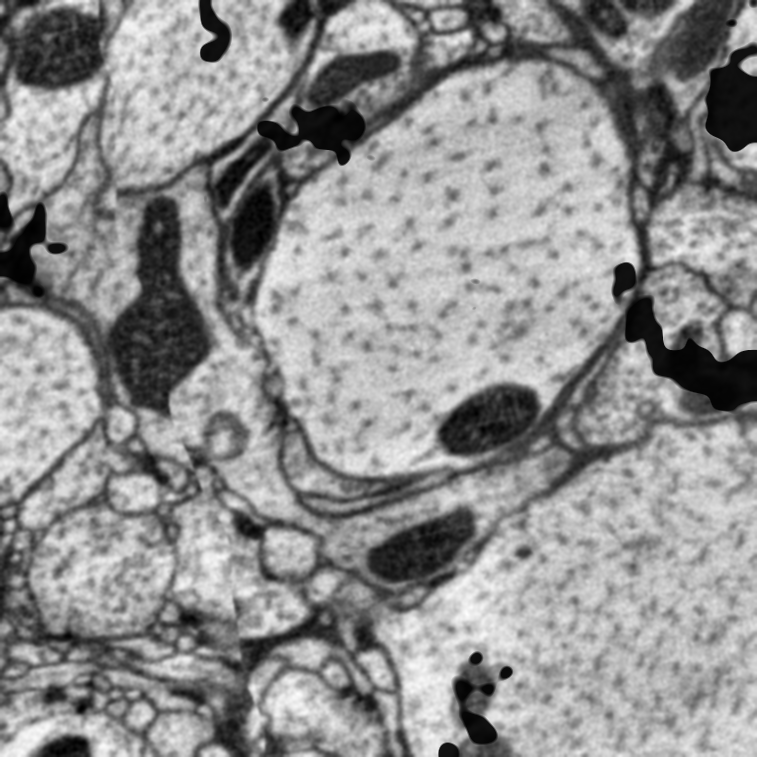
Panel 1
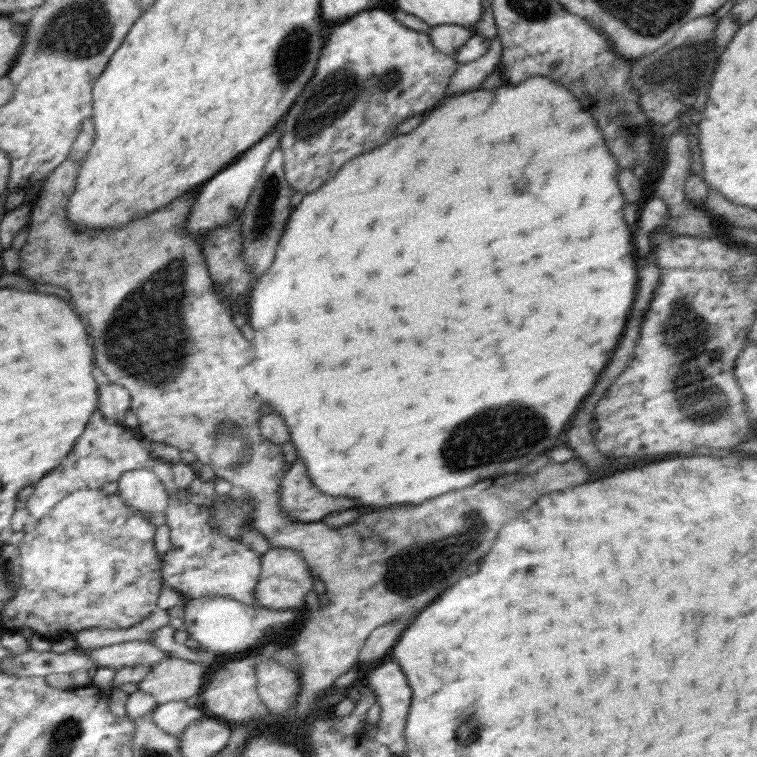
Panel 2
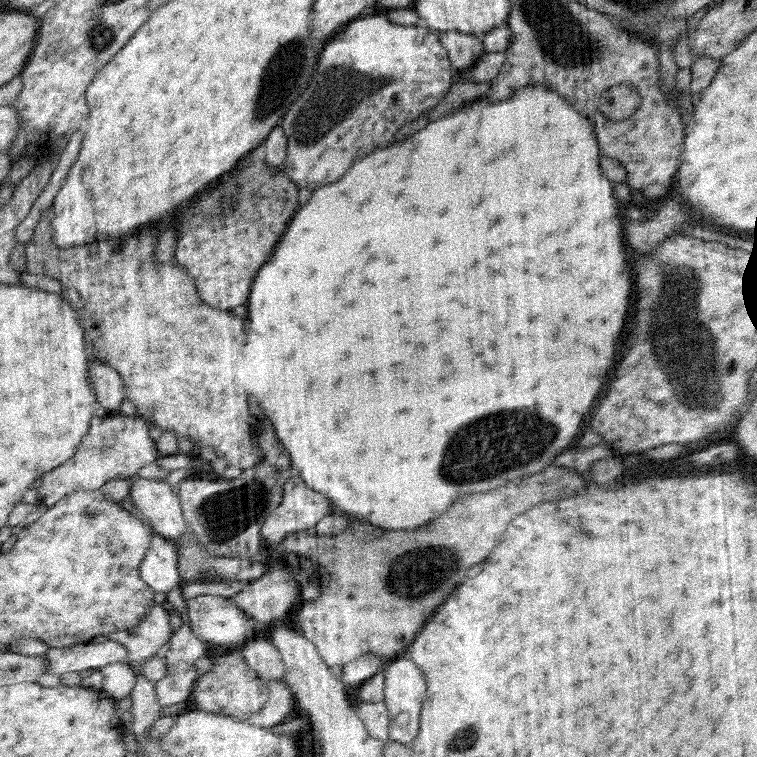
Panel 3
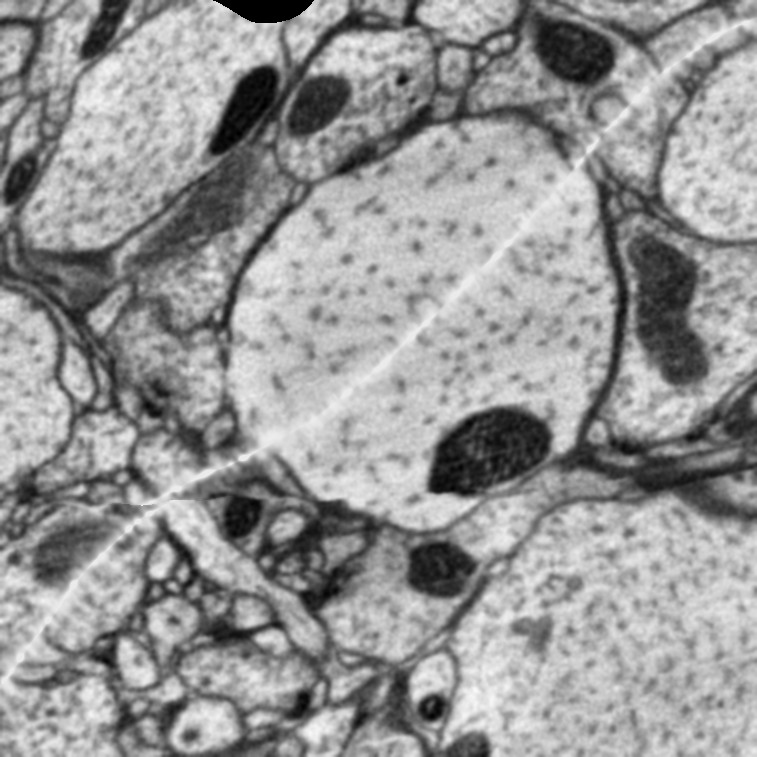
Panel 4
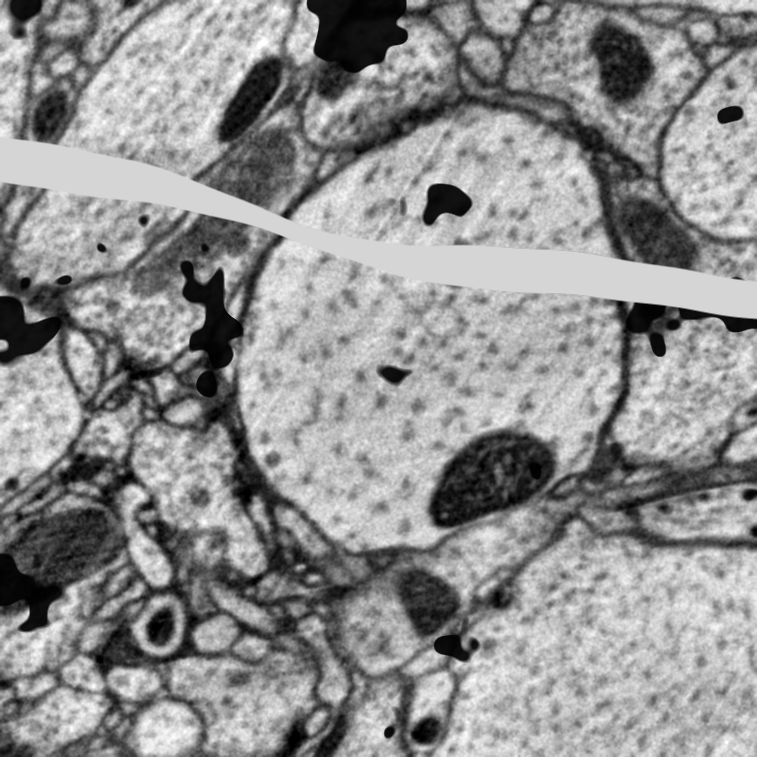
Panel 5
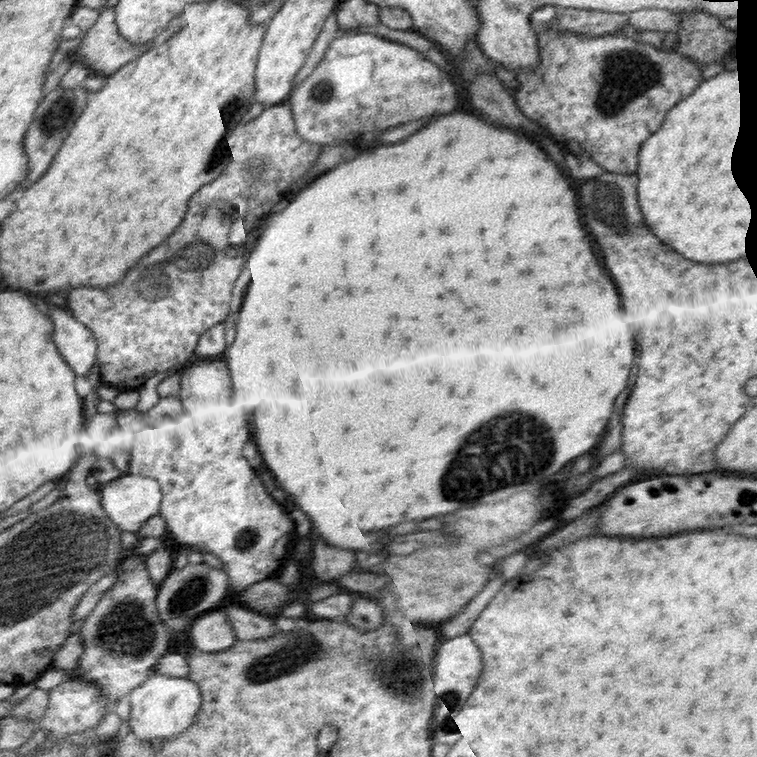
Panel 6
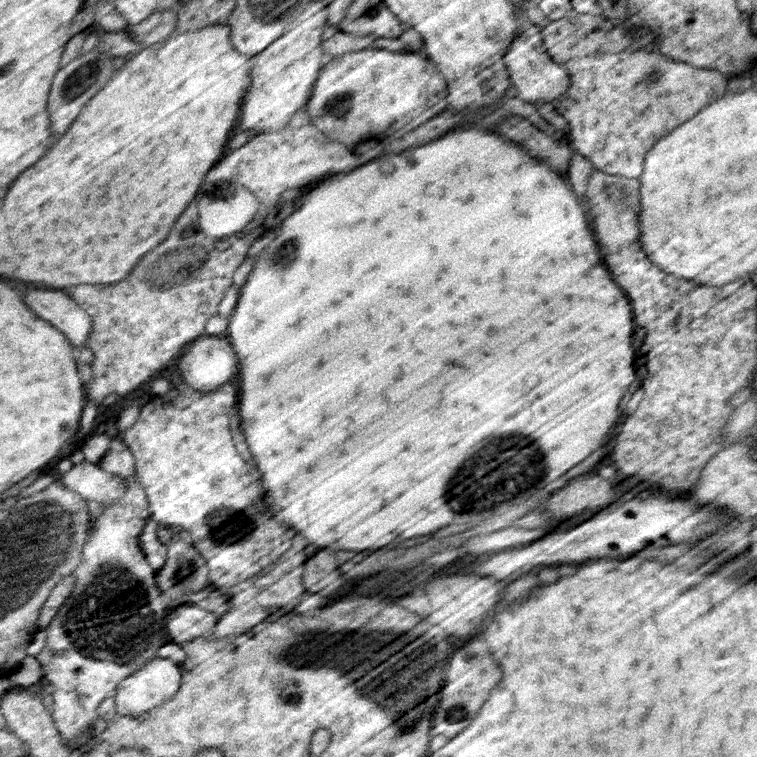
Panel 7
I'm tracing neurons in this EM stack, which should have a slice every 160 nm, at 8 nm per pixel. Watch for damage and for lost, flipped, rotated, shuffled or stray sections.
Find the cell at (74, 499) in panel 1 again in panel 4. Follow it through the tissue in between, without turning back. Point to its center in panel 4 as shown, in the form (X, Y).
(102, 442)

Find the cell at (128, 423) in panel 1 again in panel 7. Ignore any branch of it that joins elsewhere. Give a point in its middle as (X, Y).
(76, 322)

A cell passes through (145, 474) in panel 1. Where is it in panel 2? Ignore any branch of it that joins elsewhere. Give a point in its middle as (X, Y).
(141, 490)

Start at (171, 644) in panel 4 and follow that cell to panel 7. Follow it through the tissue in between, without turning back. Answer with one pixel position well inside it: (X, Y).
(185, 570)

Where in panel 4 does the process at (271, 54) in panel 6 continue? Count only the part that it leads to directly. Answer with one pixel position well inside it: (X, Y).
(320, 6)

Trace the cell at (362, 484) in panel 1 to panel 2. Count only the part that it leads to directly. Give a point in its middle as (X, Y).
(301, 501)

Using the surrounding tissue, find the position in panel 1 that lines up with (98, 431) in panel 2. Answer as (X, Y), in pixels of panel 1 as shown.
(100, 443)

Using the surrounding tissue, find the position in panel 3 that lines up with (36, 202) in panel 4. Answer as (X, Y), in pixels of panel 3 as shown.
(52, 197)

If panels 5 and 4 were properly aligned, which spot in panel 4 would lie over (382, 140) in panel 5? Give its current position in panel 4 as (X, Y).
(363, 161)

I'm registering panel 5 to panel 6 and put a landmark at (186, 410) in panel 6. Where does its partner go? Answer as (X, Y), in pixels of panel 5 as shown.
(186, 403)

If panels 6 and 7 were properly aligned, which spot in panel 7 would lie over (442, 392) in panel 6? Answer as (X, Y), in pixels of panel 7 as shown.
(439, 404)

